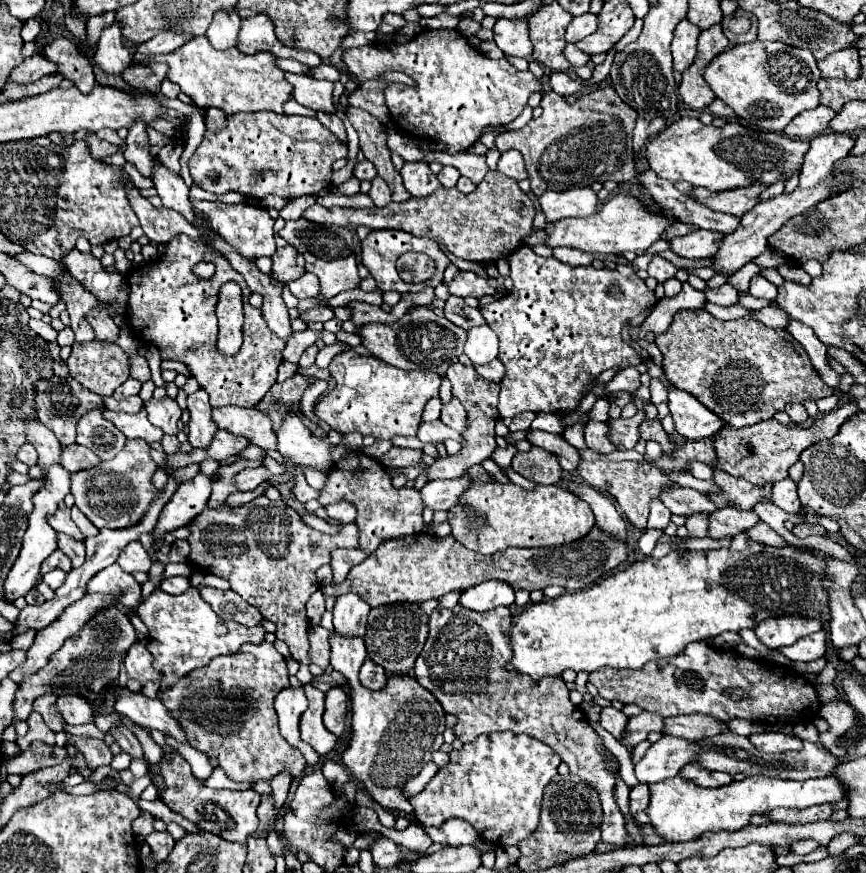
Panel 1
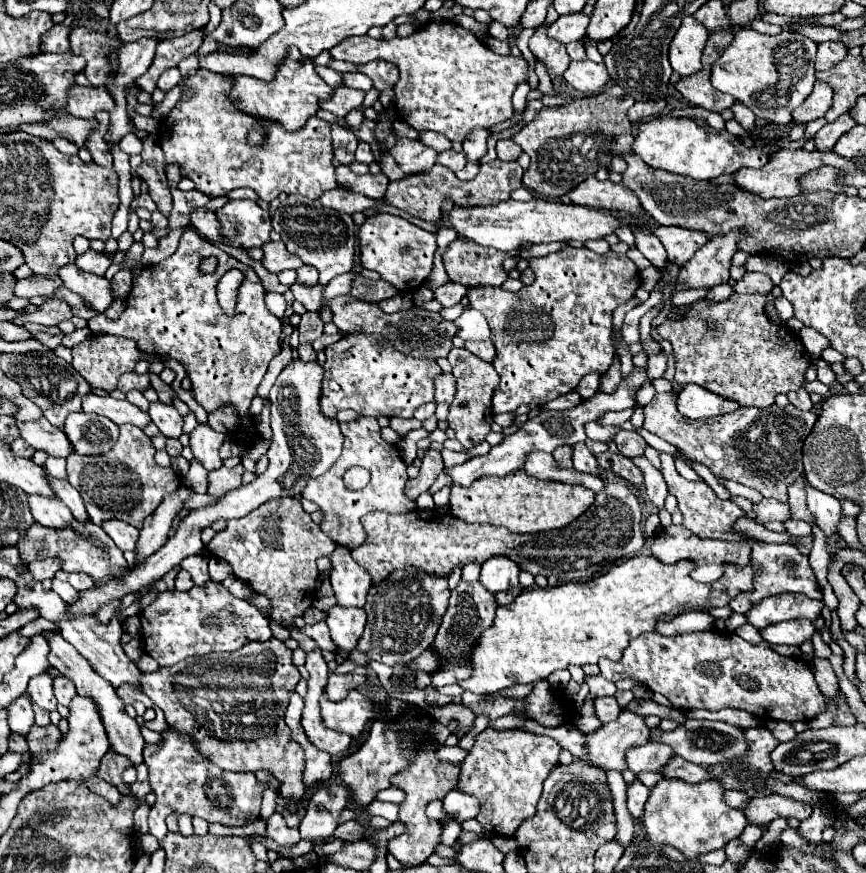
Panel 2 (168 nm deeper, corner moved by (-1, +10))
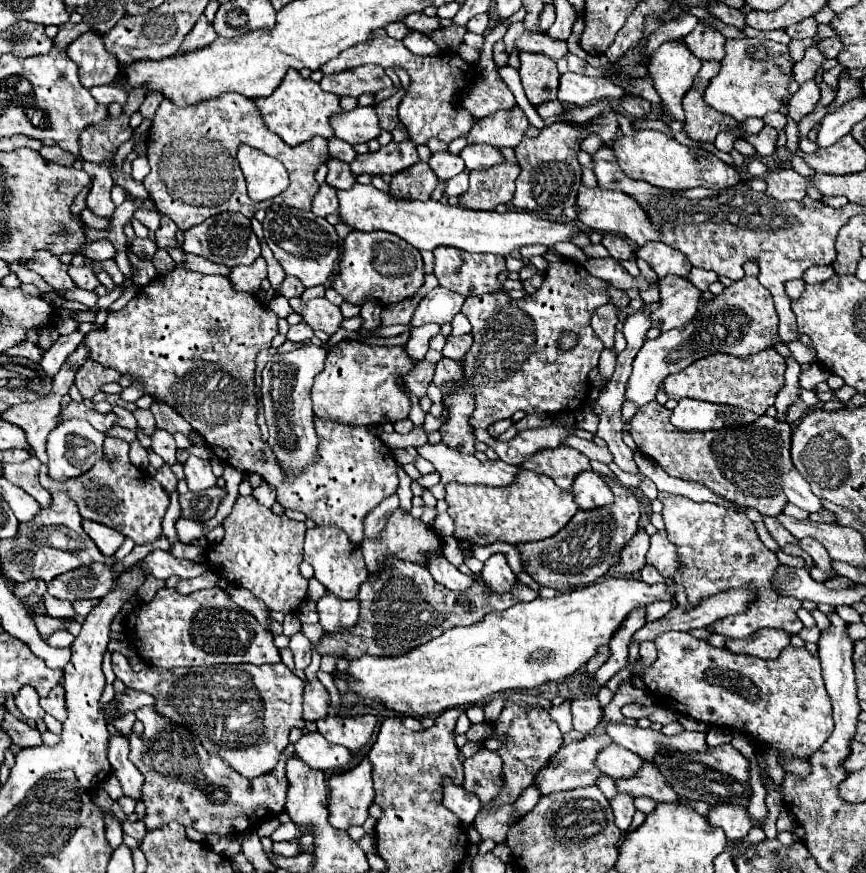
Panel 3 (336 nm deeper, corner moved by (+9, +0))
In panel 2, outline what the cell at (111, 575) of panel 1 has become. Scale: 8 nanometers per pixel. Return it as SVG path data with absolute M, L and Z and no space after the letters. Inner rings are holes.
M74 519L72 525L68 525L66 529L46 529L44 525L38 523L30 525L26 533L22 533L22 539L18 539L18 551L26 563L32 563L36 559L56 557L62 561L64 571L86 573L94 577L94 581L100 581L112 573L120 575L128 569L122 551L114 545L114 541L110 541L110 537L106 537L104 529L100 529L100 525L94 525L90 519L86 523Z

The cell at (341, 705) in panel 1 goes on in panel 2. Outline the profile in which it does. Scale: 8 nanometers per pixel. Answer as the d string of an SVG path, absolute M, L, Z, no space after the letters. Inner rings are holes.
M350 691L350 695L340 703L330 703L326 697L322 697L320 713L328 729L346 733L350 737L358 737L366 729L366 723L374 719L376 707L366 695Z

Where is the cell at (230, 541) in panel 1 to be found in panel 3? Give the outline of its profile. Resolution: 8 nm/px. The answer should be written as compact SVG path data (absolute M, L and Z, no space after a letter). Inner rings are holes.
M252 495L238 497L232 513L224 521L226 535L218 545L208 547L208 563L214 573L226 577L228 583L236 583L266 603L270 611L284 615L294 613L306 597L308 579L298 571L302 563L302 543L306 525L292 521L286 515L274 515L270 509L260 507Z

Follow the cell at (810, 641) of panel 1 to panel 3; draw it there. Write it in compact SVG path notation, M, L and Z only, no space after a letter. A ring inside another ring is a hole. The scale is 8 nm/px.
M765 628L756 631L756 635L748 639L730 639L726 643L726 649L732 653L746 653L760 659L776 659L788 645L790 645L790 633L781 629Z

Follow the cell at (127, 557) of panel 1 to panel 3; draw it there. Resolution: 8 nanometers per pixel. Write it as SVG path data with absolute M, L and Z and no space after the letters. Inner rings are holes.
M84 521L82 523L84 531L92 537L92 541L96 543L96 547L106 555L112 557L124 543L124 535L120 535L118 531L112 531L110 527L104 527L102 523L92 523L92 521Z

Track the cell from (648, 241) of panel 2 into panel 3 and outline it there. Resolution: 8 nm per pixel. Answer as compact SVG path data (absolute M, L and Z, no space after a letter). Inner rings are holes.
M604 235L602 239L602 245L610 251L610 255L614 259L634 259L636 257L636 249L624 239L624 237L618 237L618 235Z

